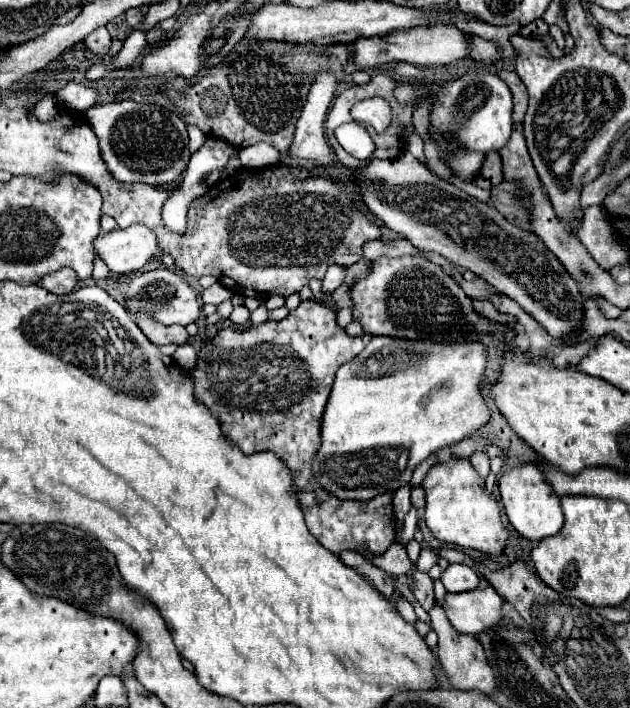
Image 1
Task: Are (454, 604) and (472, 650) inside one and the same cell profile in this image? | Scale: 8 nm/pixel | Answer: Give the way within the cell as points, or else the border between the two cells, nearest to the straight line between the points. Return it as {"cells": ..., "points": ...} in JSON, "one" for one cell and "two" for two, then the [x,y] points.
{"cells":"two","points":[[439,604],[445,610],[445,613],[447,614],[447,619],[449,619],[451,625],[454,627],[454,630],[456,632],[477,636]]}

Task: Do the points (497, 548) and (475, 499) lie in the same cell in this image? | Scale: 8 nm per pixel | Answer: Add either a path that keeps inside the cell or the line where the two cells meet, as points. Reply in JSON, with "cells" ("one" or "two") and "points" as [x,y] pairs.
{"cells":"one","points":[[495,546]]}

